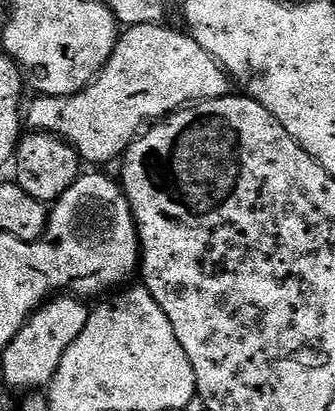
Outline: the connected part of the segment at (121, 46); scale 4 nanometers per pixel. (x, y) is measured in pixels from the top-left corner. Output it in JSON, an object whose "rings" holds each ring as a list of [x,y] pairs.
{"rings":[[[128,26],[118,36],[109,61],[87,88],[70,97],[37,95],[30,105],[28,102],[28,128],[61,137],[76,149],[82,162],[101,167],[104,161],[116,162],[147,123],[156,123],[190,103],[230,96],[231,78],[224,67],[188,32],[167,26]]]}

